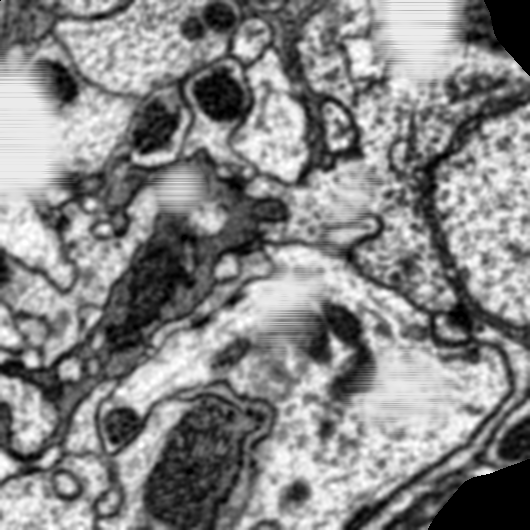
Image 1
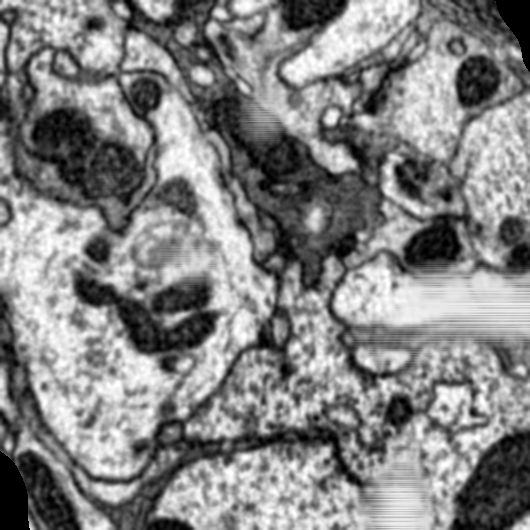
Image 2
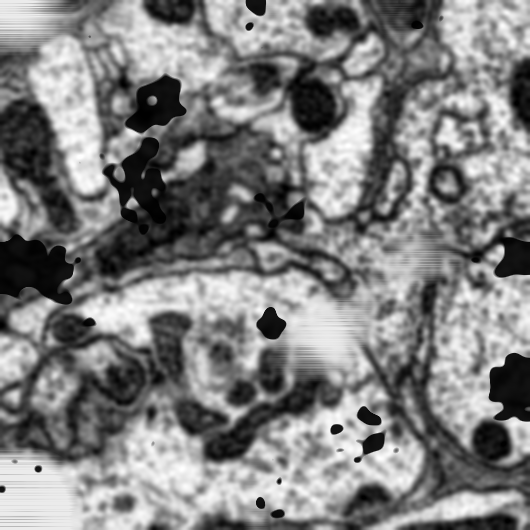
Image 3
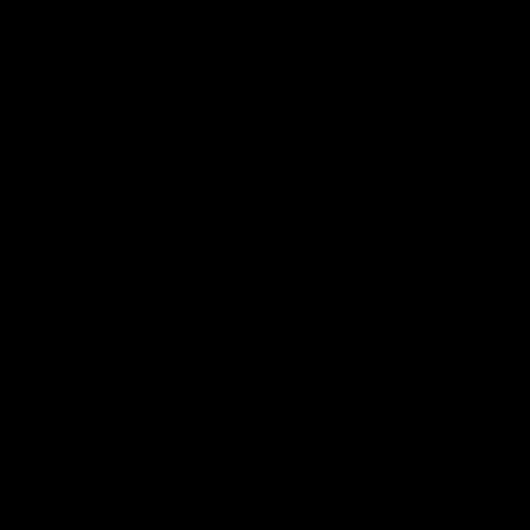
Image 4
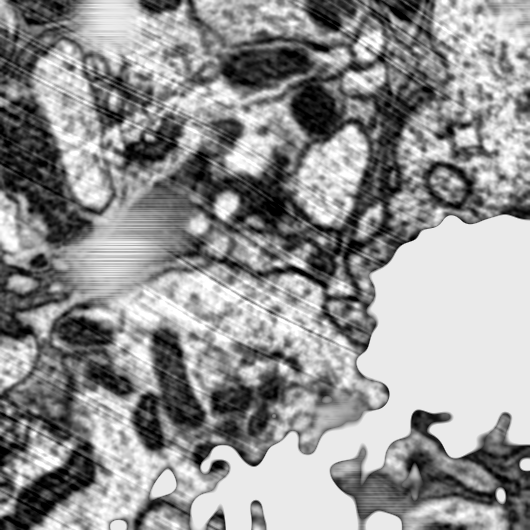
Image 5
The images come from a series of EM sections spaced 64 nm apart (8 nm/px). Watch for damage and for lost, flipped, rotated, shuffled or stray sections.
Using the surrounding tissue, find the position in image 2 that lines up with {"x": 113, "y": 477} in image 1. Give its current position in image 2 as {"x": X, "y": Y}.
{"x": 91, "y": 74}

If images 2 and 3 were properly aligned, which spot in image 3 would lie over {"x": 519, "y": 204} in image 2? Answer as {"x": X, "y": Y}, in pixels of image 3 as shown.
{"x": 299, "y": 6}

